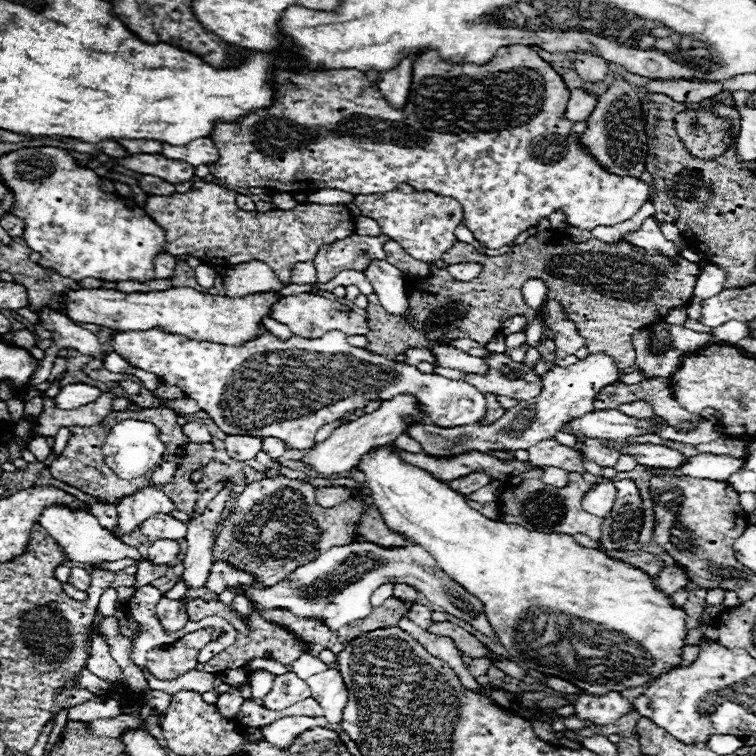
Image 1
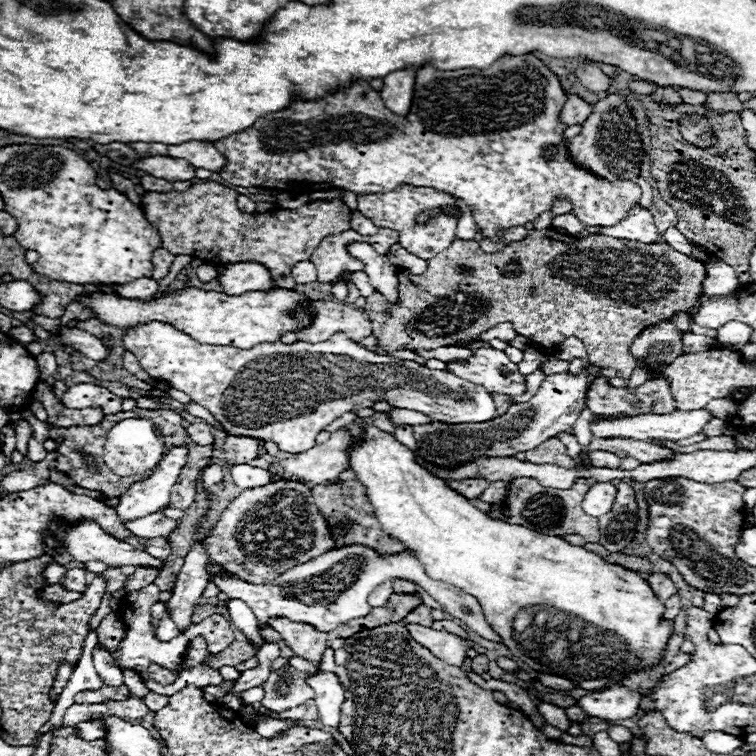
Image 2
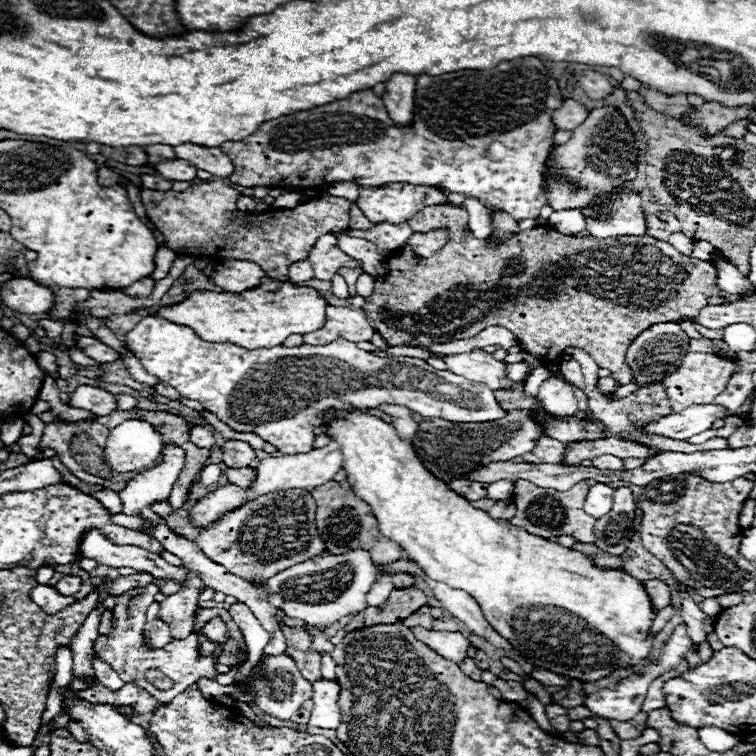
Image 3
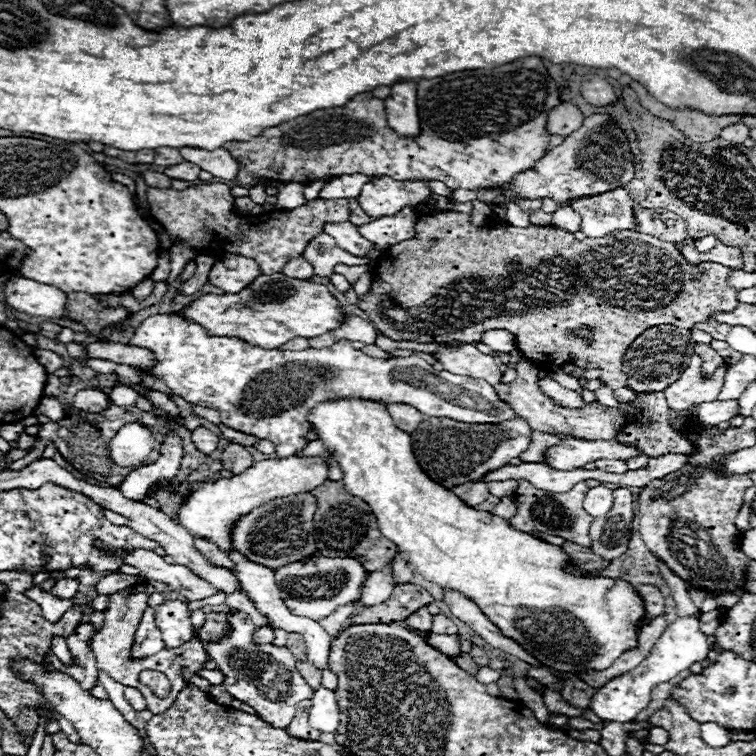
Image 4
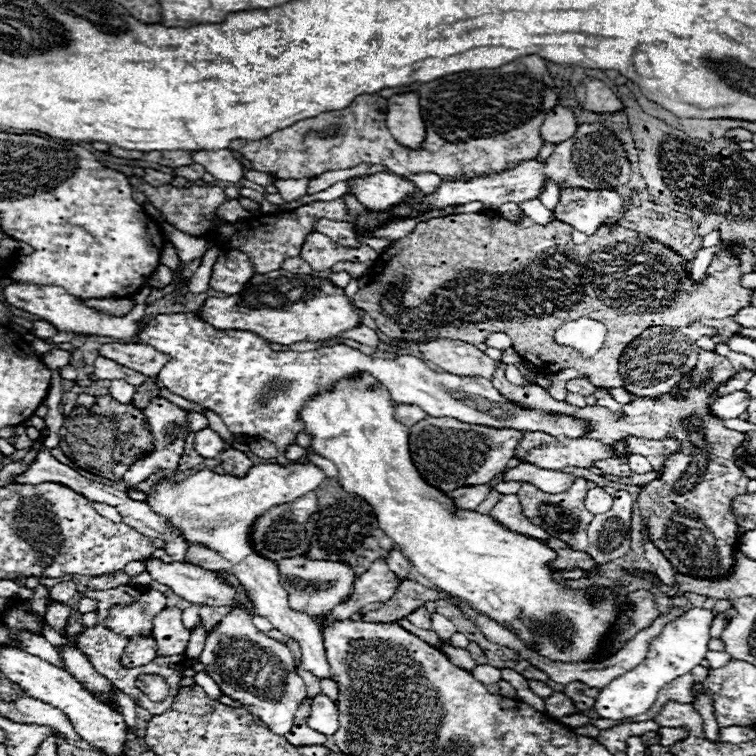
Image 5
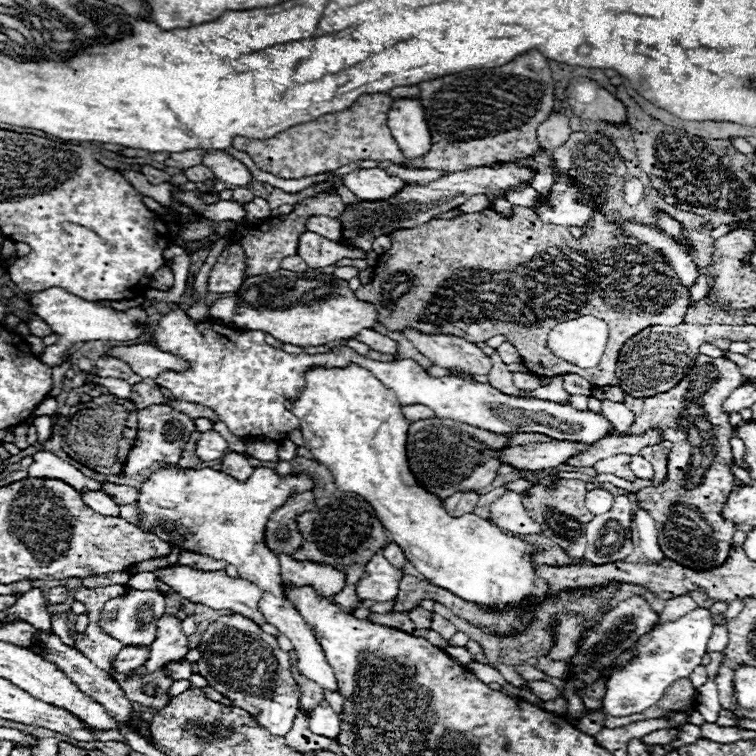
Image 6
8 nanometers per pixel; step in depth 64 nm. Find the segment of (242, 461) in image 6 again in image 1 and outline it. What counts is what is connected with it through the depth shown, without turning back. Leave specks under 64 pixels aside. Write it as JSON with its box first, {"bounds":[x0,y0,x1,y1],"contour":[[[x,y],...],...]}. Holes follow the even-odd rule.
{"bounds":[224,436,262,460],"contour":[[[228,436],[224,440],[226,452],[230,458],[234,460],[250,460],[256,458],[256,454],[262,450],[262,440],[260,438],[252,438],[252,436]]]}

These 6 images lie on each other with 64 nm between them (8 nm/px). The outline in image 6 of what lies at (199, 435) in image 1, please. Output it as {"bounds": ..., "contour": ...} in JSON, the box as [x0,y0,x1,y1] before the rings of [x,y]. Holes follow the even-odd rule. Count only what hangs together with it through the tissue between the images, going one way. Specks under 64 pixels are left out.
{"bounds":[196,430,228,462],"contour":[[[214,430],[204,432],[202,438],[200,438],[198,444],[196,444],[196,454],[198,454],[198,458],[202,458],[204,462],[220,460],[226,452],[228,452],[226,440],[224,440],[218,432],[214,432]]]}

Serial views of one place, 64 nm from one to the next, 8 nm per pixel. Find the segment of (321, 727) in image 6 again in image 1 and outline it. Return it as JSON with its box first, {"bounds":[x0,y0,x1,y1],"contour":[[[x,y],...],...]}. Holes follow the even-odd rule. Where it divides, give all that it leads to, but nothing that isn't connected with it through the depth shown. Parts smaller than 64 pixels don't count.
{"bounds":[308,668,348,724],"contour":[[[330,668],[322,674],[310,676],[308,686],[312,690],[312,698],[322,706],[324,718],[330,724],[338,724],[342,720],[342,708],[348,702],[348,690],[346,684],[342,682],[342,676],[336,668]]]}

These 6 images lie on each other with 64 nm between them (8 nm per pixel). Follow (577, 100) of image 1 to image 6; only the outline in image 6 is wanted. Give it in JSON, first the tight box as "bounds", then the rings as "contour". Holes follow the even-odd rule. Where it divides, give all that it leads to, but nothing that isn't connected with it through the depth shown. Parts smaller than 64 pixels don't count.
{"bounds":[536,112,572,150],"contour":[[[554,112],[554,114],[550,114],[542,122],[542,126],[538,126],[538,136],[536,138],[538,138],[538,142],[540,142],[542,148],[554,150],[554,148],[562,146],[568,140],[570,134],[572,132],[570,132],[568,118],[562,116],[562,114],[558,114],[558,112]]]}

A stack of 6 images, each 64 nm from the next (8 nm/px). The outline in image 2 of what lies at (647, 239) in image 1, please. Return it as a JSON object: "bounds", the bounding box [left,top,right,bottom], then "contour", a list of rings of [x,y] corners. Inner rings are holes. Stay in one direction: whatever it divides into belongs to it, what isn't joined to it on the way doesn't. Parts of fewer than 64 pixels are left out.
{"bounds":[600,204,658,242],"contour":[[[636,204],[624,222],[618,222],[616,226],[608,226],[600,230],[602,236],[612,238],[626,238],[626,240],[640,240],[640,242],[658,242],[658,232],[652,220],[650,210]]]}

